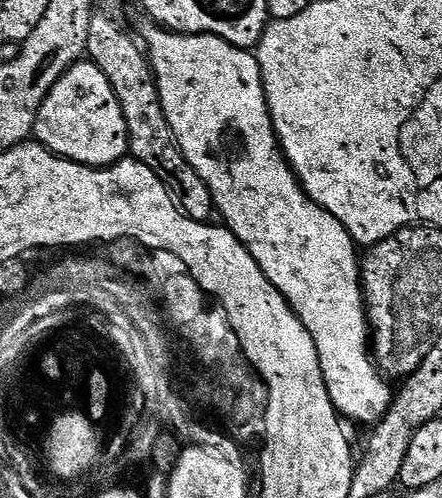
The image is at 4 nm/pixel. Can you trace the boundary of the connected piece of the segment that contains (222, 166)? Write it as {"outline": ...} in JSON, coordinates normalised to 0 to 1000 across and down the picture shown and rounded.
{"outline":[[[337,50],[337,56],[328,62],[328,78],[324,70],[324,86],[333,96],[337,135],[342,143],[355,149],[351,191],[364,209],[371,245],[382,261],[389,263],[391,277],[398,279],[403,295],[419,309],[421,323],[446,341],[450,355],[473,376],[473,386],[482,392],[489,422],[495,426],[495,432],[509,438],[505,442],[507,454],[525,464],[527,474],[563,502],[568,516],[586,532],[586,540],[609,558],[613,572],[640,594],[645,606],[661,616],[667,631],[672,631],[674,645],[690,657],[690,667],[708,681],[717,715],[726,727],[726,747],[735,759],[735,771],[744,783],[753,815],[762,819],[765,827],[783,843],[805,845],[810,851],[835,847],[835,851],[842,851],[846,845],[860,843],[862,835],[880,823],[885,783],[880,785],[878,773],[869,769],[873,763],[867,759],[864,747],[839,719],[839,667],[826,631],[826,602],[812,558],[810,498],[803,494],[799,478],[785,468],[781,454],[758,436],[749,436],[749,428],[740,428],[722,410],[708,406],[690,390],[688,376],[672,365],[672,353],[665,351],[661,335],[654,333],[629,289],[627,267],[618,259],[618,237],[609,233],[609,207],[600,199],[600,171],[590,165],[590,135],[581,127],[579,108],[543,94],[525,94],[511,78],[500,78],[493,70],[414,70],[380,58],[367,58],[355,50]]]}

